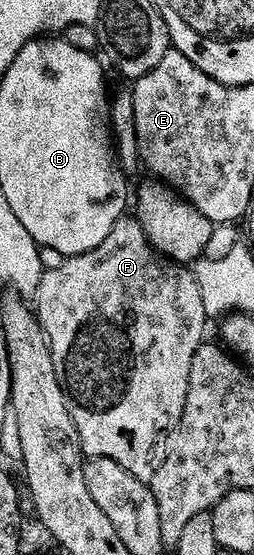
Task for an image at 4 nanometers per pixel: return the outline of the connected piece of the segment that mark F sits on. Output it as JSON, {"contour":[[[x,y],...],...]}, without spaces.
{"contour":[[[133,216],[120,218],[115,228],[111,228],[111,236],[107,236],[107,240],[99,244],[99,248],[86,254],[76,254],[74,258],[65,258],[62,263],[62,266],[57,266],[54,270],[53,267],[46,269],[41,277],[35,299],[35,313],[37,319],[41,321],[41,327],[45,330],[45,339],[48,340],[51,348],[51,360],[55,364],[57,379],[65,393],[65,403],[81,437],[81,449],[86,459],[115,460],[115,464],[127,468],[127,472],[131,472],[131,476],[135,476],[140,482],[152,483],[155,472],[159,472],[167,456],[169,438],[173,434],[173,429],[179,424],[183,416],[183,408],[187,404],[187,392],[191,384],[191,360],[195,360],[195,352],[199,352],[199,348],[206,341],[207,315],[203,295],[199,293],[196,273],[188,265],[162,258],[147,240],[143,228]]]}

